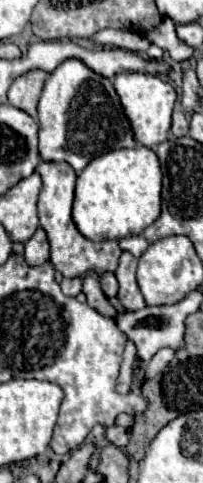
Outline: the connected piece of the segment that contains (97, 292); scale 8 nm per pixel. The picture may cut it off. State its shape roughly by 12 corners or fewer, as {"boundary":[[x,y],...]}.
{"boundary":[[85,281],[87,303],[103,315],[115,317],[97,281]]}

